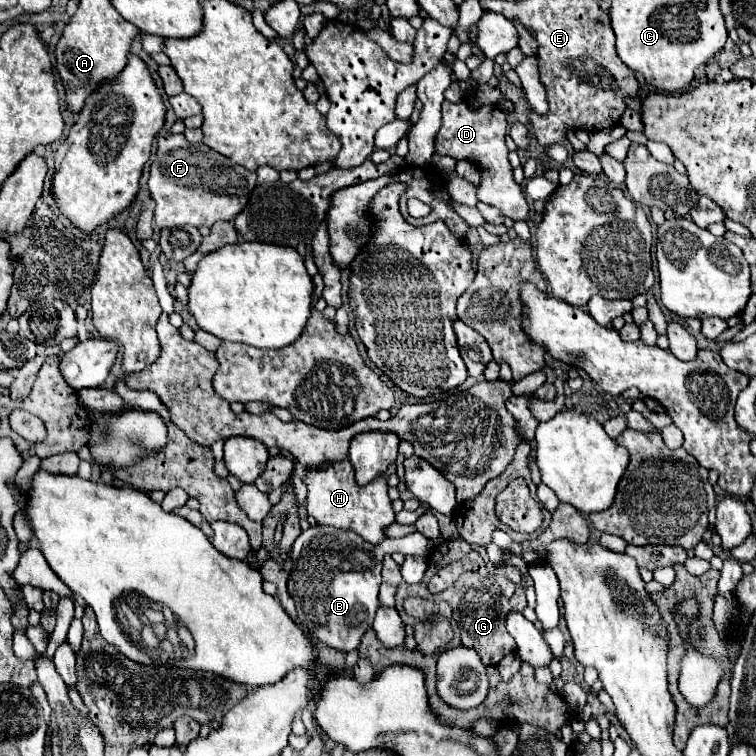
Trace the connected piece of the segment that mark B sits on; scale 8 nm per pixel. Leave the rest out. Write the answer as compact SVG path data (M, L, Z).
M312 526L304 530L290 552L290 578L288 592L296 602L298 618L314 638L330 648L352 652L360 646L360 638L372 626L378 610L378 588L382 582L382 558L384 554L424 554L424 536L420 532L388 538L378 546L372 546L356 532L340 530L334 526Z

